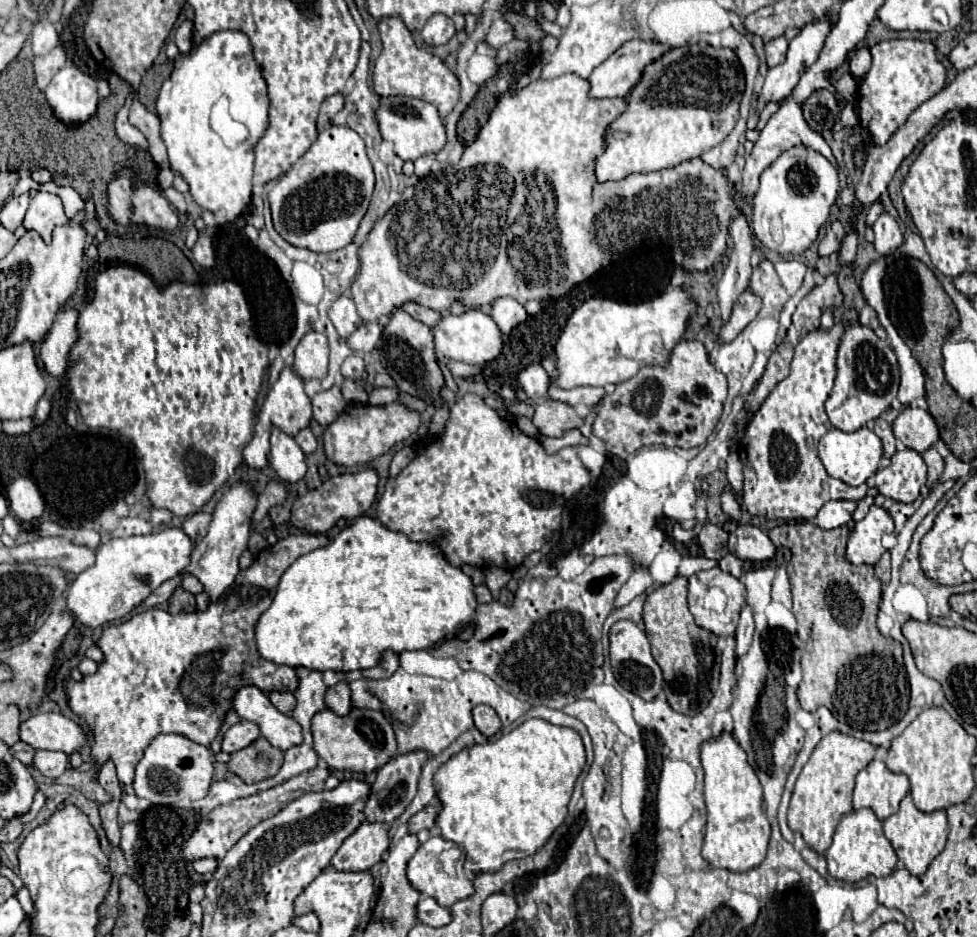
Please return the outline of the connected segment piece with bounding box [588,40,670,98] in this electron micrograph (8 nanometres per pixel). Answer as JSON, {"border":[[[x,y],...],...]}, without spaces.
{"border":[[[630,40],[626,42],[622,48],[618,48],[606,62],[602,62],[602,66],[598,66],[592,74],[590,74],[590,96],[594,98],[614,98],[614,96],[628,96],[634,86],[640,82],[644,68],[650,62],[656,62],[662,54],[666,54],[670,50],[670,46],[662,46],[656,40]]]}

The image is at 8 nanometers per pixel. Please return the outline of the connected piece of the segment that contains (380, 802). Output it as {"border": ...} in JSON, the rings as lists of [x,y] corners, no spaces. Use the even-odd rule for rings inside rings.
{"border":[[[414,752],[414,754],[398,756],[398,758],[390,760],[386,766],[382,766],[382,770],[378,770],[376,780],[372,784],[372,790],[370,790],[370,796],[366,800],[366,808],[364,808],[364,814],[366,814],[368,822],[386,822],[386,824],[392,824],[406,810],[406,806],[416,796],[420,768],[422,768],[424,760],[426,760],[424,752]]]}

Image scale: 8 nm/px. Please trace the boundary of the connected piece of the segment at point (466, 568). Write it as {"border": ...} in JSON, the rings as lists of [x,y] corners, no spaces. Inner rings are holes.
{"border":[[[463,565],[460,567],[460,569],[467,575],[470,576],[473,584],[479,585],[479,584],[485,584],[485,575],[482,568],[478,568],[476,566],[472,565]]]}

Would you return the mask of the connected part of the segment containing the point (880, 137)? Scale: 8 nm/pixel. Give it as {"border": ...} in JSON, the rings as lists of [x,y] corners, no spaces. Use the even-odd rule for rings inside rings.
{"border":[[[884,40],[870,48],[872,68],[862,78],[856,94],[856,114],[874,146],[884,146],[892,134],[926,98],[932,98],[946,86],[946,66],[940,60],[936,44],[928,40]]]}

